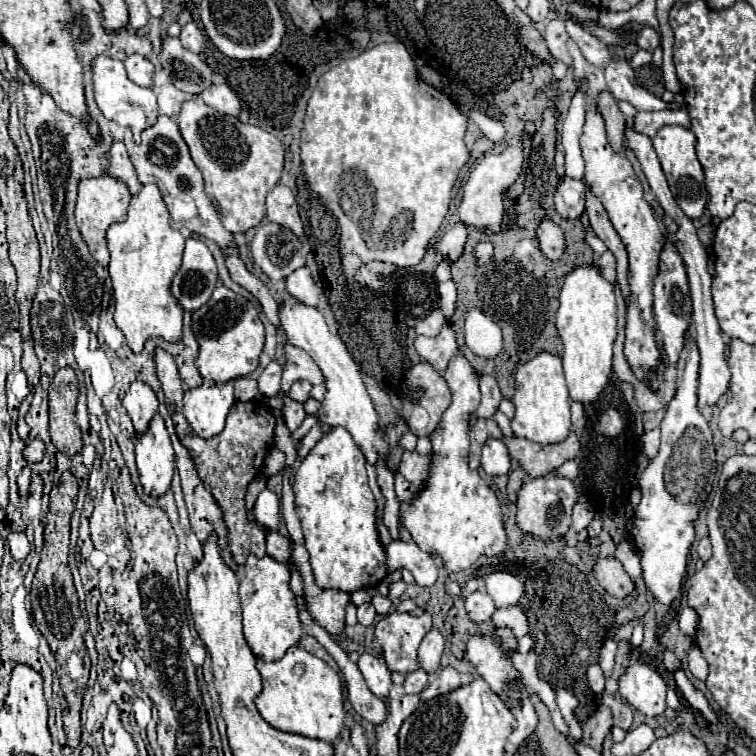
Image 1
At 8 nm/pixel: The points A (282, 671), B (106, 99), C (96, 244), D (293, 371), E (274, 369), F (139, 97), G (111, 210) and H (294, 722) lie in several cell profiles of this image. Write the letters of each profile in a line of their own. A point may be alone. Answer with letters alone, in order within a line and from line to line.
A H
B F
C G
D
E

